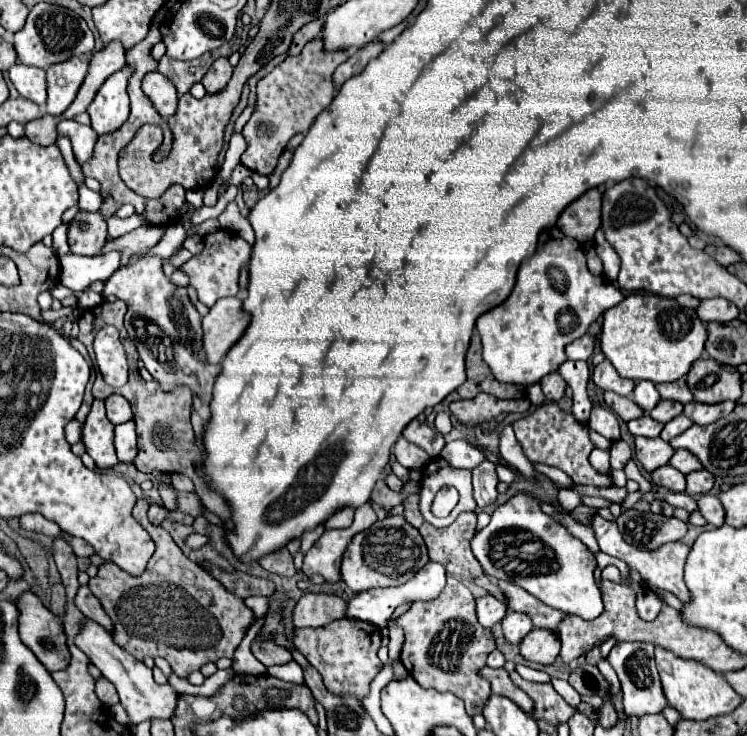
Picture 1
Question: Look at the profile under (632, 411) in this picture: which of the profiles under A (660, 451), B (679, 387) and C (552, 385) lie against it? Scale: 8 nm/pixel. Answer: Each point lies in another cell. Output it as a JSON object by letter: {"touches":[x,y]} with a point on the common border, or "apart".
{"A":"apart","B":"apart","C":"apart"}

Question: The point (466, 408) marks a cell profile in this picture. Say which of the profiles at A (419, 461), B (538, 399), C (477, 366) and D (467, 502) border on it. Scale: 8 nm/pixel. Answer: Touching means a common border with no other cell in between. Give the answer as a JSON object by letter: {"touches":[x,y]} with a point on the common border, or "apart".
{"A":"apart","B":{"touches":[529,401]},"C":{"touches":[493,395]},"D":"apart"}

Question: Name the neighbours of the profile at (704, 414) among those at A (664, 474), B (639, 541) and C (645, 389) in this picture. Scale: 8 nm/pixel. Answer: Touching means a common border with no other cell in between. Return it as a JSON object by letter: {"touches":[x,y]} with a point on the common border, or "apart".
{"A":"apart","B":"apart","C":"apart"}

